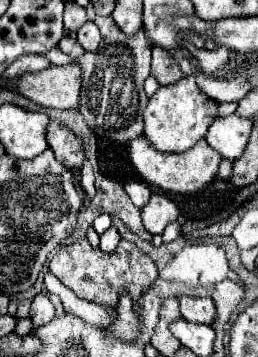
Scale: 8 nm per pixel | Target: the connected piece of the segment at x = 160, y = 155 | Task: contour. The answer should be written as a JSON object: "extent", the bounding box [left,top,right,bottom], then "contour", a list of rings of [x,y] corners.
{"extent":[128,136,220,194],"contour":[[[144,136],[130,140],[128,146],[128,160],[132,162],[134,170],[140,174],[142,180],[146,180],[148,184],[154,184],[166,192],[178,192],[178,194],[192,194],[202,190],[206,184],[210,184],[216,178],[216,170],[220,164],[220,154],[208,146],[206,140],[198,140],[196,146],[192,146],[188,152],[160,152],[156,148],[152,148],[152,144],[148,144],[148,140],[144,140]]]}

